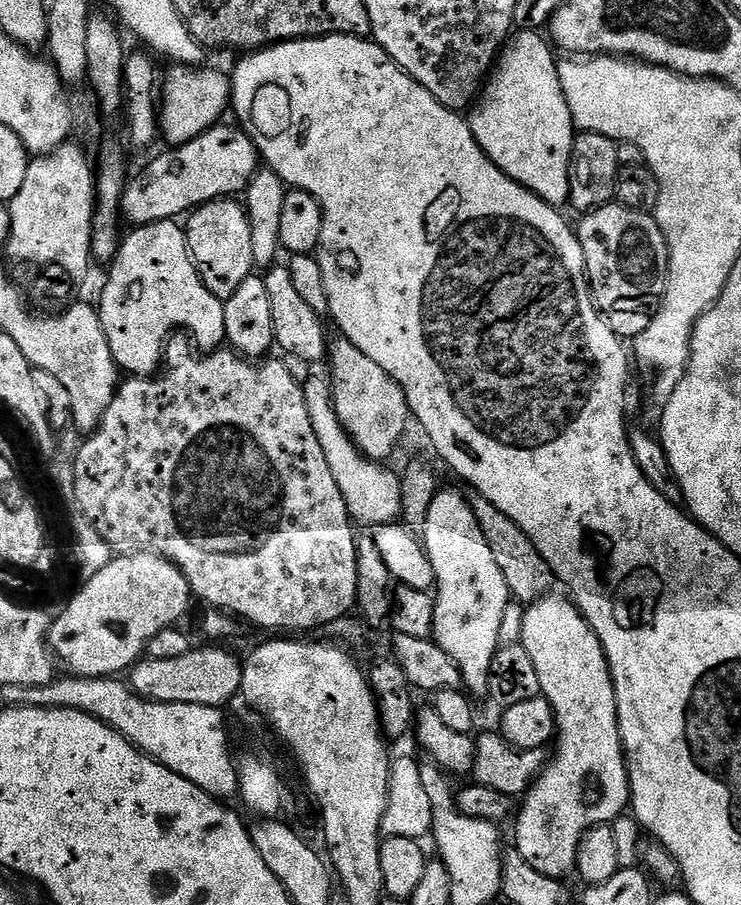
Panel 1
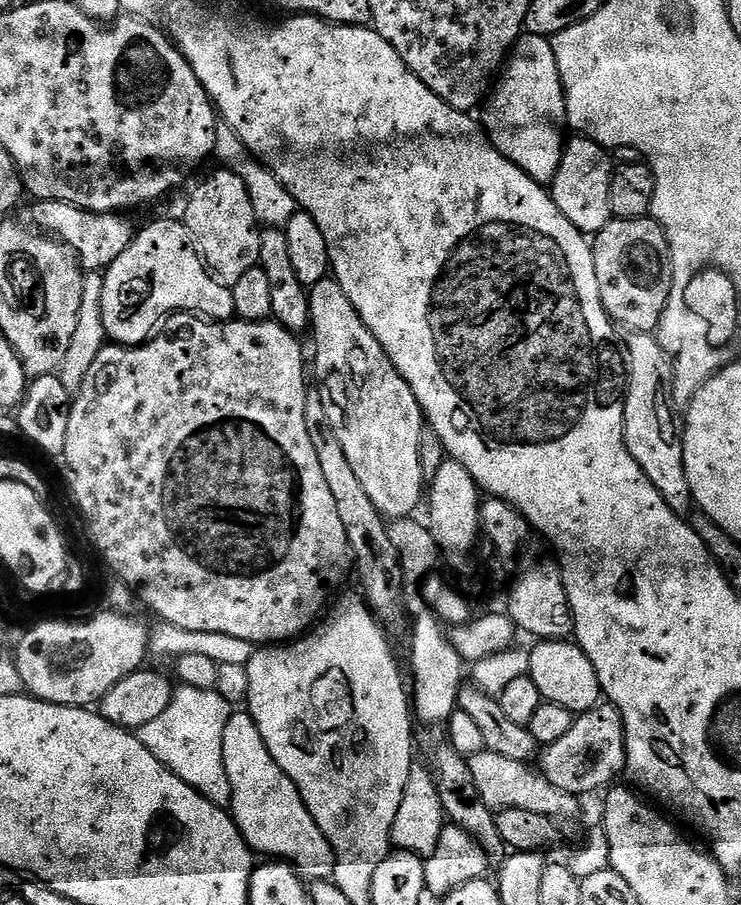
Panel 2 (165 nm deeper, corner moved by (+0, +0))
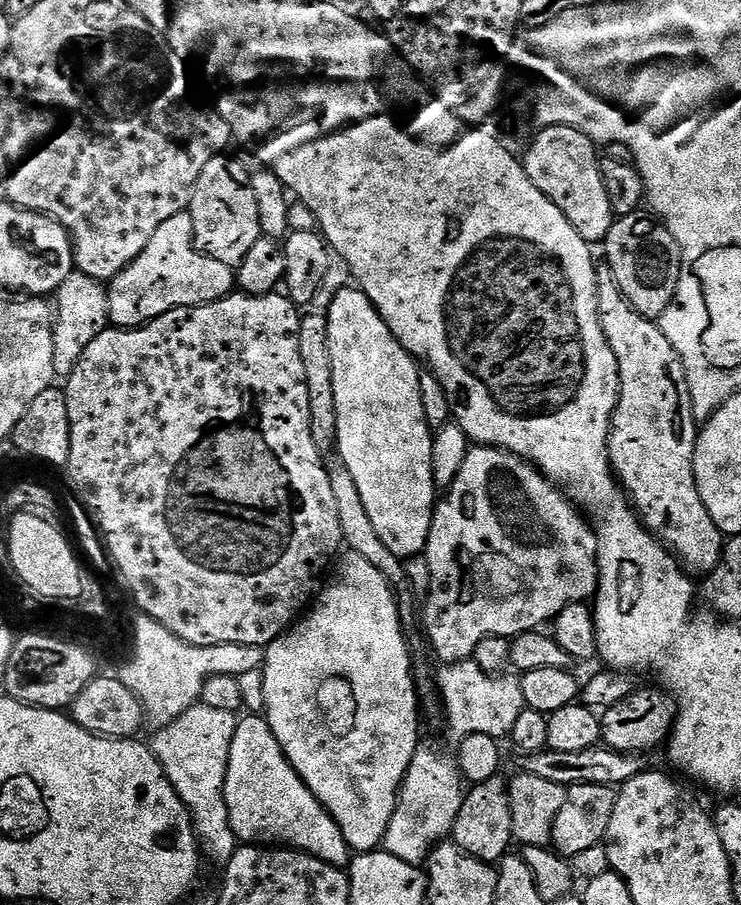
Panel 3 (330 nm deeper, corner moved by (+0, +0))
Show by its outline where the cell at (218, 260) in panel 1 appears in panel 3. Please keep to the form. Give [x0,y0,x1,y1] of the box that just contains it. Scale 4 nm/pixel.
[187,154,262,270]

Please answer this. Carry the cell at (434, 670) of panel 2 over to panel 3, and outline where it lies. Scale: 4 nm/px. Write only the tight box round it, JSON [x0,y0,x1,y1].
[422,422,600,665]

